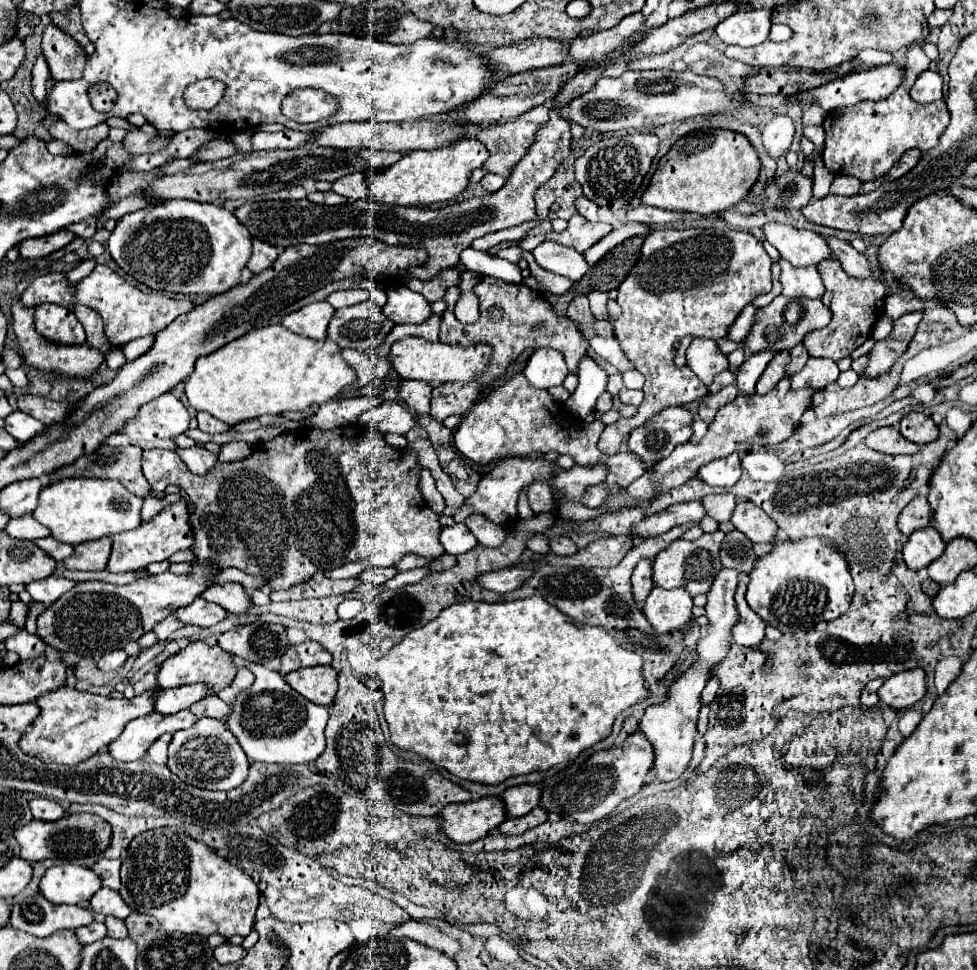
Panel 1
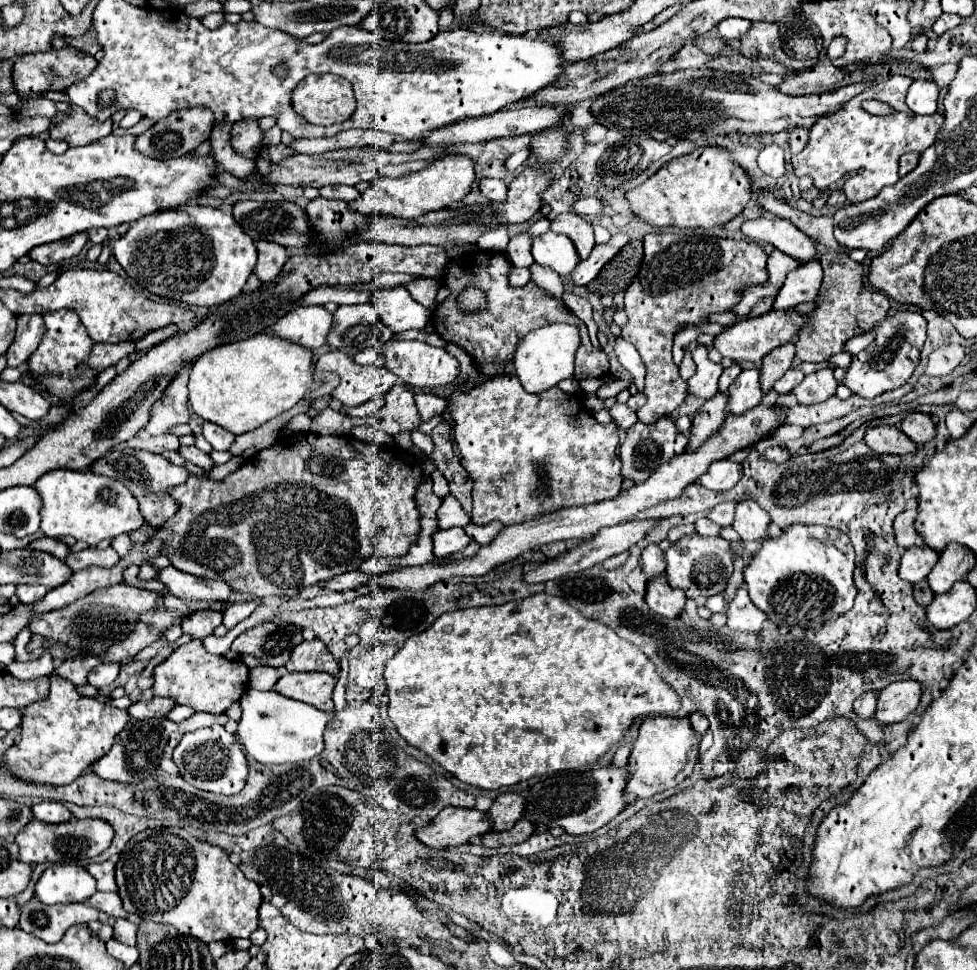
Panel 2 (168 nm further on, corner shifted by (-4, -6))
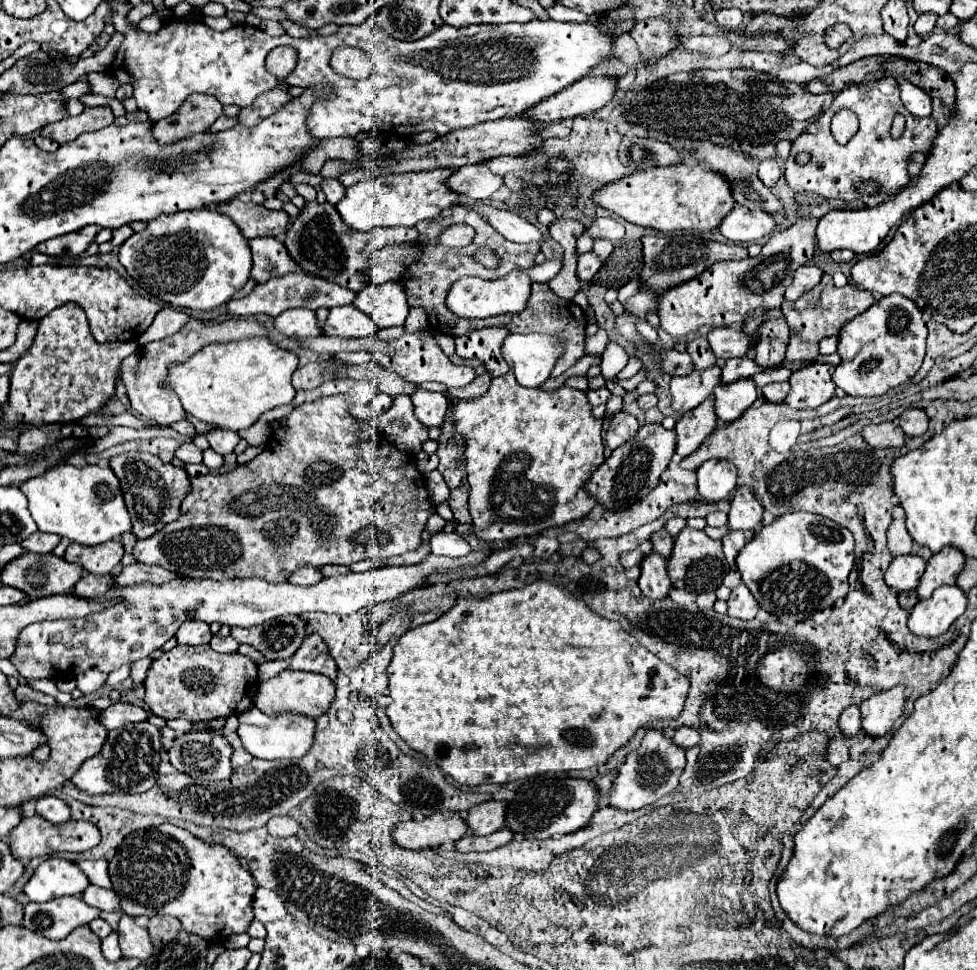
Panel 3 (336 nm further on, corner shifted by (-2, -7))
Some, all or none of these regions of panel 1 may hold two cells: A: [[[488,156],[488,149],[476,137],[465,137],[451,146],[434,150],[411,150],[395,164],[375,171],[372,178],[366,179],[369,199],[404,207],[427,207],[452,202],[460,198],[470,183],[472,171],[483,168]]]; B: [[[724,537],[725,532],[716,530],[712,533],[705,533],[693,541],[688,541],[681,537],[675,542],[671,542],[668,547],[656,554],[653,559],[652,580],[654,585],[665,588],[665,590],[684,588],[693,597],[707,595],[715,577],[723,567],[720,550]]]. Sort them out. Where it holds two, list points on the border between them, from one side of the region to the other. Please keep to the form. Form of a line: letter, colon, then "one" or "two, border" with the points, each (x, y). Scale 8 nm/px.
A: one
B: one

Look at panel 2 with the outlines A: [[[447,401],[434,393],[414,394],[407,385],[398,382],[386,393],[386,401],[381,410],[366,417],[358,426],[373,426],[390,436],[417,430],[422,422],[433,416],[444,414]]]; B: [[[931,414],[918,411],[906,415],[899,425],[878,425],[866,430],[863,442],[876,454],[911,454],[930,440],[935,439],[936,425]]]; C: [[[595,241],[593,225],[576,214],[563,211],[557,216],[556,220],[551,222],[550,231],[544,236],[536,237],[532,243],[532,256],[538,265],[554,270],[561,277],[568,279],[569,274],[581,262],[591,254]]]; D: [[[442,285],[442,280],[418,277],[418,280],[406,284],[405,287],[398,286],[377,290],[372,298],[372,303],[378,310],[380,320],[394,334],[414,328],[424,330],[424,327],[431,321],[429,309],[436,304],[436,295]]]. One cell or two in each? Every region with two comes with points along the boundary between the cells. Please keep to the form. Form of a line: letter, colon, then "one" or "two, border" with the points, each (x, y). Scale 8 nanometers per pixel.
A: two, border (415, 394), (413, 400), (421, 422)
B: two, border (898, 425), (908, 437), (919, 446)
C: two, border (550, 231), (563, 233), (573, 243), (581, 258)
D: two, border (405, 287), (418, 302), (428, 309)

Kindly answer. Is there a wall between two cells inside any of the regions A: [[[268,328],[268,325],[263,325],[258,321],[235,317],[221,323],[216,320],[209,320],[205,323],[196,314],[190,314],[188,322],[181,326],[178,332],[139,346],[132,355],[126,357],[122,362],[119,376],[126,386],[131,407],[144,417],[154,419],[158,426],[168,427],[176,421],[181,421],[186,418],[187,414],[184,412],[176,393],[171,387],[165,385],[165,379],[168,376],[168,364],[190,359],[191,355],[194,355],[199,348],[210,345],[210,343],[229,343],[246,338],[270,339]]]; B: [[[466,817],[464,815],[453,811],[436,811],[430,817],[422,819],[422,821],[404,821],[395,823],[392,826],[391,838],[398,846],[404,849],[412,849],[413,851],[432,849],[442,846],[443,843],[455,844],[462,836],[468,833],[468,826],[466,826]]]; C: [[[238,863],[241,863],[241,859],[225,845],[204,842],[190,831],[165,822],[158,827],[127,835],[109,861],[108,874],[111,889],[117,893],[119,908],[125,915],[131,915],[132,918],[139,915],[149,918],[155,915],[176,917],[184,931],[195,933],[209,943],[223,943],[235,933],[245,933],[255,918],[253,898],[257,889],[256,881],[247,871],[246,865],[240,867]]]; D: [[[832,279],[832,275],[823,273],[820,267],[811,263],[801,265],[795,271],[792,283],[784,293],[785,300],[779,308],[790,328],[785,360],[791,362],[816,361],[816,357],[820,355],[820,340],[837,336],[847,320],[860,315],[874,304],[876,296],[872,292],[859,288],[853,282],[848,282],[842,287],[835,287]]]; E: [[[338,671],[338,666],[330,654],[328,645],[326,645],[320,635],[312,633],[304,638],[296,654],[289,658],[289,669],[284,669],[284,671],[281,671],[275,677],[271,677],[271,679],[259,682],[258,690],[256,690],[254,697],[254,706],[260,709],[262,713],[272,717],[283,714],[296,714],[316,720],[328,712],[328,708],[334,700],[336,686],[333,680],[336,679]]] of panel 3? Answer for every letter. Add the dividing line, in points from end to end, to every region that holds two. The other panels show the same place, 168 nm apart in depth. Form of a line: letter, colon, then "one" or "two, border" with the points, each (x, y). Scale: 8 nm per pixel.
A: one
B: one
C: one
D: two, border (823, 273), (820, 280), (797, 299), (785, 300)
E: two, border (289, 668), (320, 672), (332, 680)

